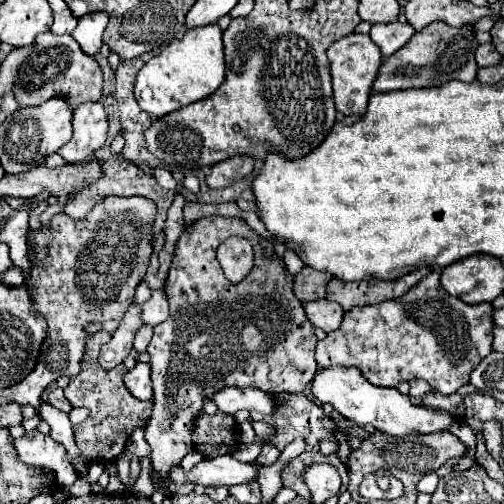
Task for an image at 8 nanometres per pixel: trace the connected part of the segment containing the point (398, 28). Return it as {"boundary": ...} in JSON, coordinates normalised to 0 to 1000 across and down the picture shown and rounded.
{"boundary":[[[762,46],[762,50],[738,50],[734,58],[734,77],[754,93],[758,113],[770,113],[786,105],[794,93],[810,85],[810,77],[821,69],[821,54],[810,46]]]}

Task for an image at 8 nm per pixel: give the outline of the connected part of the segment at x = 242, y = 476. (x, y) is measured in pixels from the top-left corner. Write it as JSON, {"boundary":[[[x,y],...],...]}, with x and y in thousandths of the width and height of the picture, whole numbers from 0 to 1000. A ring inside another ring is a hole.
{"boundary":[[[437,903],[425,911],[405,911],[397,915],[381,935],[361,935],[361,927],[345,927],[337,946],[349,958],[381,954],[397,958],[405,966],[433,966],[433,962],[476,962],[476,958],[496,958],[512,950],[512,931],[520,923],[508,919],[476,919],[460,903]]]}

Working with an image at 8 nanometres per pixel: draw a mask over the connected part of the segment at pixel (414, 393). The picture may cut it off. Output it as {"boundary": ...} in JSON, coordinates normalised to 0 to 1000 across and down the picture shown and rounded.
{"boundary":[[[813,756],[813,788],[821,792],[837,792],[845,780],[853,776],[853,764],[845,756]]]}

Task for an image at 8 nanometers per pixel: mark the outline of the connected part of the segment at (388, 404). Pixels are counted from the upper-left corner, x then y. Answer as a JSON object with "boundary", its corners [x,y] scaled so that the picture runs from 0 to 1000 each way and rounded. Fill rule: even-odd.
{"boundary":[[[659,724],[647,732],[635,732],[623,752],[615,780],[627,800],[647,804],[655,800],[679,827],[702,835],[706,843],[738,843],[750,855],[762,855],[766,863],[802,867],[802,863],[829,863],[829,859],[861,859],[889,851],[901,831],[885,823],[881,815],[857,815],[837,804],[817,804],[813,788],[798,784],[790,772],[758,772],[742,768],[722,752],[722,744],[706,728],[679,728]]]}

